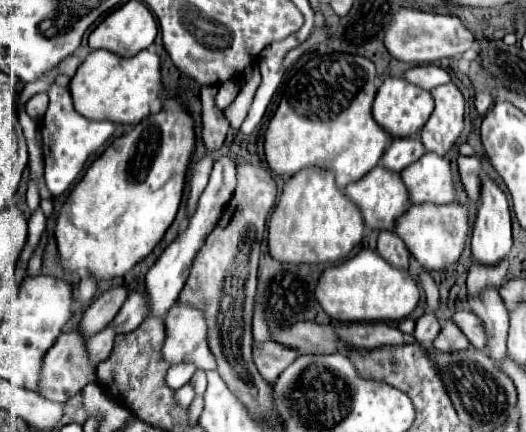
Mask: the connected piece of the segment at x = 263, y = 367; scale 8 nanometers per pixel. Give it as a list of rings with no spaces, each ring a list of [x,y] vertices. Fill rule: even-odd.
[[[274,340],[264,342],[264,344],[254,348],[254,364],[260,370],[262,378],[270,386],[276,382],[276,378],[282,374],[282,370],[294,362],[296,356],[298,356],[296,350],[286,348]]]

